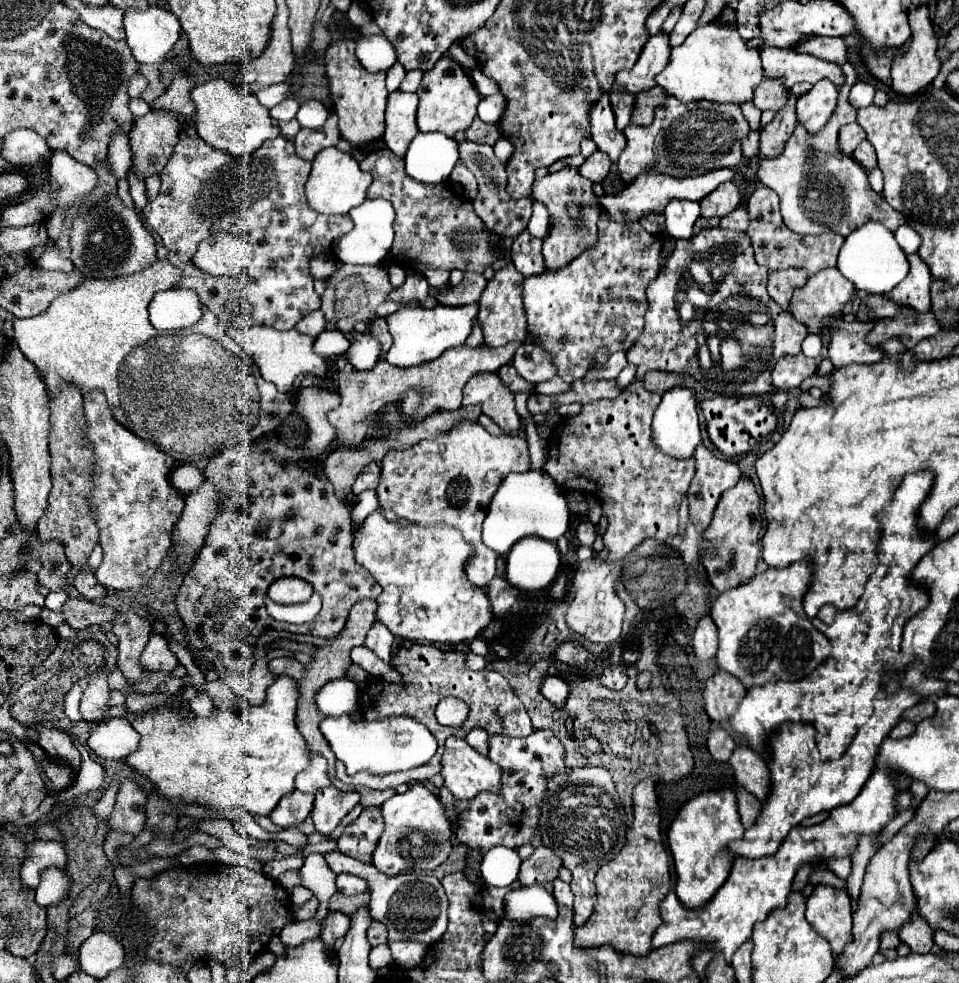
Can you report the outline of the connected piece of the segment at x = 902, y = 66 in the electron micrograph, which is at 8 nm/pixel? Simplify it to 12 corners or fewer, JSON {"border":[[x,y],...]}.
{"border":[[928,7],[910,11],[908,55],[892,63],[892,91],[920,95],[940,73]]}

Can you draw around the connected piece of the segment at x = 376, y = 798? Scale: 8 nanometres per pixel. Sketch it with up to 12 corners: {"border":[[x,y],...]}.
{"border":[[364,789],[362,805],[382,805],[396,789]]}

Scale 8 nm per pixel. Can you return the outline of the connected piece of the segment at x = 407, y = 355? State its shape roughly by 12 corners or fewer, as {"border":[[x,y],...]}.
{"border":[[478,303],[404,305],[386,361],[416,367],[464,345]]}

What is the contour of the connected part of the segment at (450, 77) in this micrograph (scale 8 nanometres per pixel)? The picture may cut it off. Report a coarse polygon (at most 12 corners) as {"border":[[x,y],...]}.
{"border":[[448,55],[424,73],[418,129],[454,137],[482,99]]}

